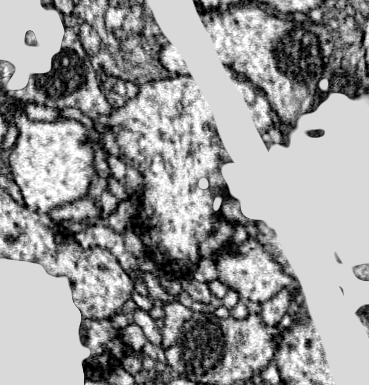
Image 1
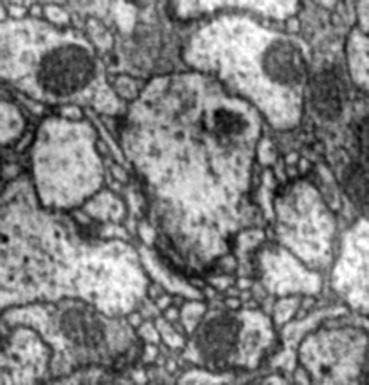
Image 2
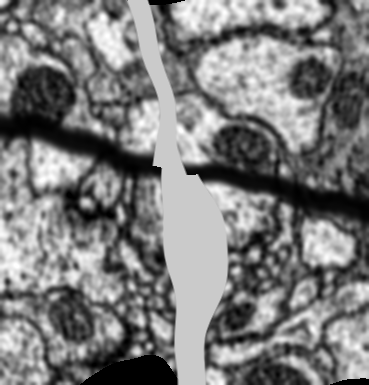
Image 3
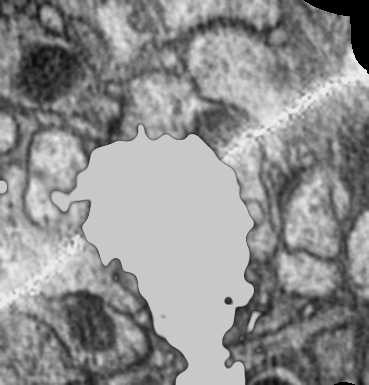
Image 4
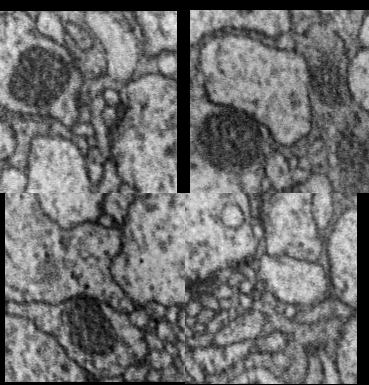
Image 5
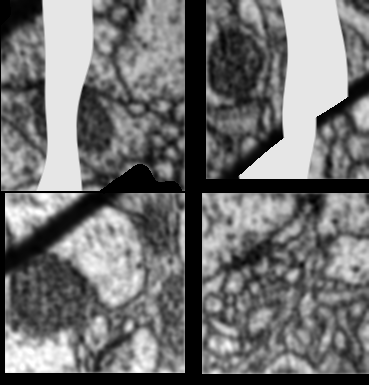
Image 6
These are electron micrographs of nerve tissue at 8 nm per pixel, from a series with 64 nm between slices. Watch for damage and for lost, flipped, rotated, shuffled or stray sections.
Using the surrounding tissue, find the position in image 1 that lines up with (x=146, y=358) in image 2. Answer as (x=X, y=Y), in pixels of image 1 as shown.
(x=135, y=362)

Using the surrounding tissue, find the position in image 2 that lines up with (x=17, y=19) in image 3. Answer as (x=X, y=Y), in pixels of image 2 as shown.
(x=42, y=0)

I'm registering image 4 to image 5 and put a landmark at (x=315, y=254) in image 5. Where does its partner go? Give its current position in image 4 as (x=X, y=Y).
(x=335, y=250)

